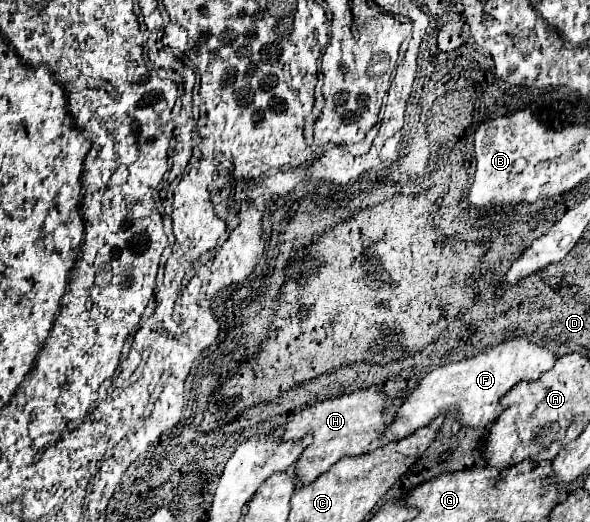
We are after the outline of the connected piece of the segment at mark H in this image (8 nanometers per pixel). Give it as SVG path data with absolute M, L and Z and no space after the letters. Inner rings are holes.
M367 388L361 392L337 396L315 406L309 406L295 414L283 430L281 440L303 440L307 434L313 434L313 444L309 444L299 460L295 462L295 480L301 486L309 486L319 474L327 472L335 462L345 456L361 456L369 452L369 444L383 432L385 424L389 422L383 414L387 396L381 394L377 388Z

